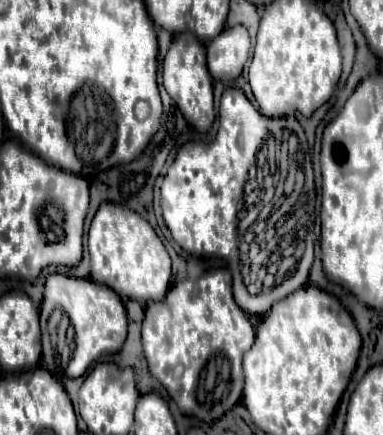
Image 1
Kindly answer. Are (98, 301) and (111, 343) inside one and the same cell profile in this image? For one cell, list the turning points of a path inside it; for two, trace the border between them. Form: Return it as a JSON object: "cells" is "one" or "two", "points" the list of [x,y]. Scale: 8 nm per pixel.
{"cells":"one","points":[[111,327],[121,331]]}

